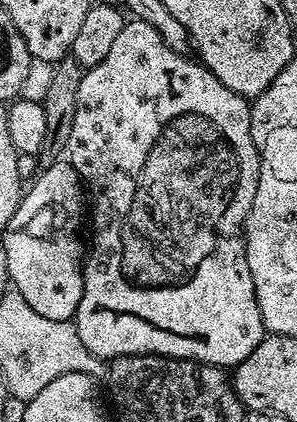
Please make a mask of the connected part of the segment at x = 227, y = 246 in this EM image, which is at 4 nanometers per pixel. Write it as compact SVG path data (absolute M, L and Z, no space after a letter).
M133 18L131 21L125 22L122 33L118 33L118 37L114 41L114 45L110 48L110 53L106 53L103 61L98 61L98 65L87 68L81 77L81 84L78 88L77 109L74 114L74 125L71 126L69 141L66 146L66 159L71 163L74 170L80 174L81 184L86 188L87 194L90 196L90 219L92 215L92 247L87 248L86 258L84 260L84 284L82 285L82 301L76 310L75 324L78 337L82 337L82 345L86 345L86 349L90 349L90 353L94 353L99 359L111 361L122 357L123 355L165 355L166 357L174 357L175 359L193 359L199 363L209 363L215 367L223 367L225 369L235 369L239 363L246 361L246 357L250 357L250 353L254 353L254 349L258 349L258 345L266 337L264 322L262 321L262 313L258 309L258 301L254 293L254 277L250 277L250 265L246 261L246 253L244 252L244 222L248 220L250 213L250 205L254 201L254 193L258 185L258 177L260 176L260 158L256 152L256 146L252 140L250 133L250 117L252 109L249 100L243 95L234 93L230 89L226 89L226 85L222 85L222 81L218 81L218 77L214 77L214 73L208 70L203 63L195 58L187 59L187 54L170 49L170 45L166 45L166 41L162 41L162 37L158 37L158 29L151 27L146 21Z

